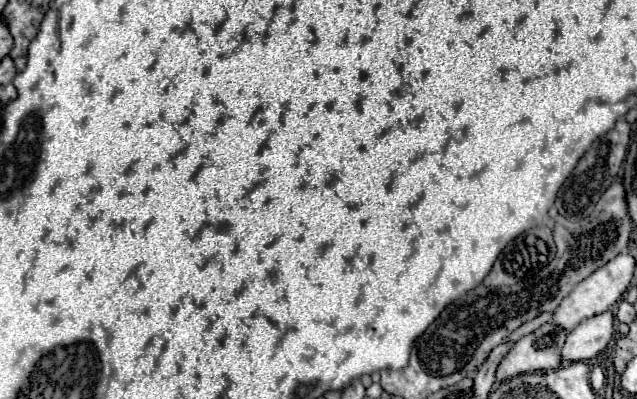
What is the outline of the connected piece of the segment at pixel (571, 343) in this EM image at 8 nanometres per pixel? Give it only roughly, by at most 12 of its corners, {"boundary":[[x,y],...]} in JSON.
{"boundary":[[612,312],[588,318],[566,338],[562,362],[590,360],[612,338]]}

